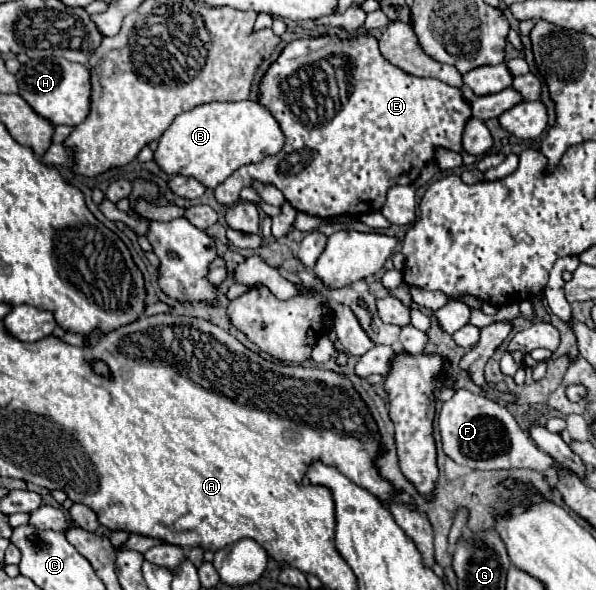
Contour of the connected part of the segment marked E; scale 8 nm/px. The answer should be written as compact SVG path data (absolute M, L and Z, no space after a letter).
M365 32L351 40L319 36L289 42L259 82L259 104L263 104L277 120L285 144L275 156L241 166L219 184L215 188L219 204L237 204L241 200L239 192L253 186L255 180L279 188L297 212L319 218L335 214L361 216L381 210L387 188L395 184L413 184L421 168L435 160L435 148L439 146L463 154L463 164L477 162L477 158L469 156L461 146L461 132L471 116L471 106L463 100L459 88L451 88L435 78L411 76L401 68L395 68L391 62L383 60L377 40Z

